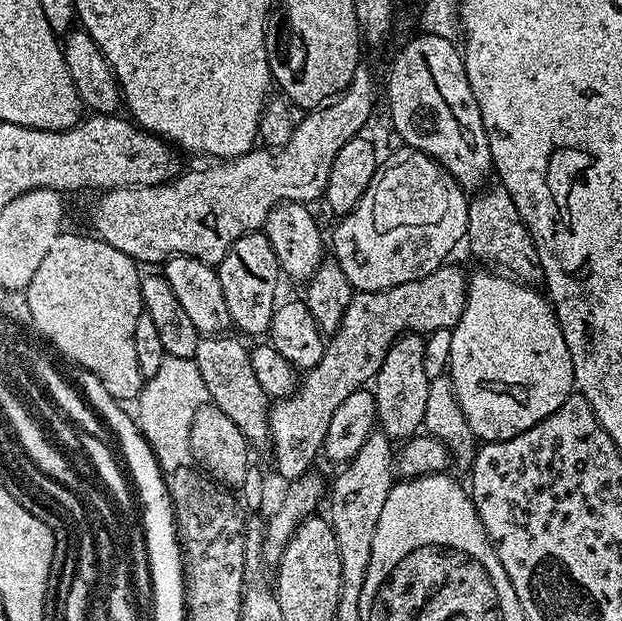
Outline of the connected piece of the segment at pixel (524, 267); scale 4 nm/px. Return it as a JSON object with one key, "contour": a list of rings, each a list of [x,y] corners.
{"contour":[[[499,183],[492,184],[481,188],[469,200],[466,246],[484,264],[481,266],[495,267],[501,274],[523,281],[525,285],[543,286],[544,272],[534,239],[526,223],[522,223],[522,215],[518,215],[518,207],[514,207],[514,199],[510,199],[506,187]]]}

